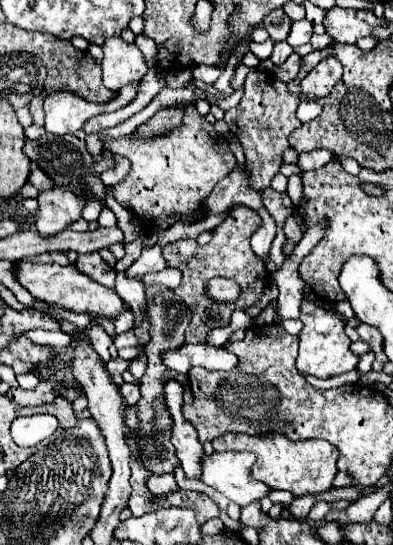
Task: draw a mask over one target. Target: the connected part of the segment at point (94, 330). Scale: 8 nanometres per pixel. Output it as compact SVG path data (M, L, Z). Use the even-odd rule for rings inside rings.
M90 325L83 332L89 336L93 348L105 363L118 357L113 340L101 325Z

